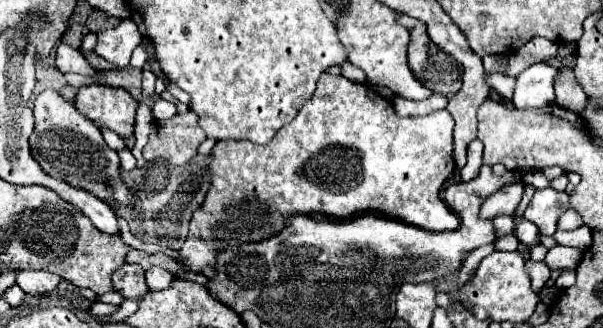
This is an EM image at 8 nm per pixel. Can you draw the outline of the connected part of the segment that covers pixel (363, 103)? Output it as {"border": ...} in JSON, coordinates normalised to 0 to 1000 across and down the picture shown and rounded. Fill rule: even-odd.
{"border":[[[534,226],[521,293],[504,311],[491,360],[444,439],[358,433],[342,512],[348,512],[348,573],[362,585],[375,579],[375,652],[371,665],[362,665],[348,622],[335,622],[332,640],[322,646],[328,665],[318,665],[322,695],[299,756],[302,805],[318,829],[355,811],[355,780],[371,750],[444,726],[468,701],[474,665],[484,652],[534,646],[547,665],[577,665],[597,646],[627,640],[716,707],[756,701],[763,671],[730,610],[730,573],[756,512],[750,476],[750,396],[753,372],[743,335],[723,335],[697,360],[663,360],[650,335],[650,311],[637,305],[614,262],[580,250],[570,232]],[[594,494],[600,506],[600,549],[594,549]]]}

